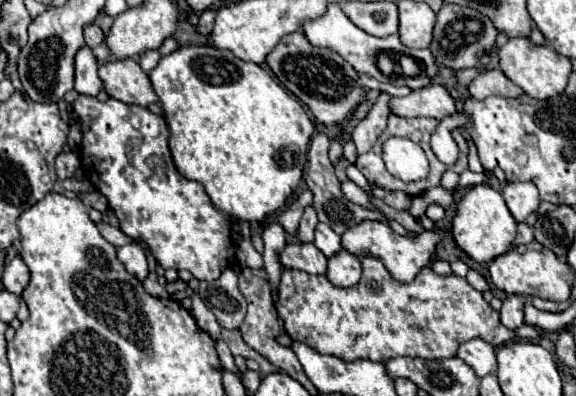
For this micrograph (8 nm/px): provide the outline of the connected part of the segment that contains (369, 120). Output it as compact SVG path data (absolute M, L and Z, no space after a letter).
M381 91L377 103L373 109L367 113L367 117L355 127L353 131L353 141L357 145L357 153L367 153L379 139L379 135L387 127L387 119L391 115L391 95L387 91Z

